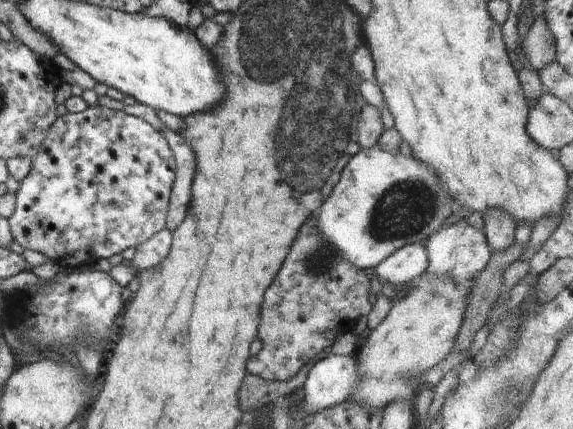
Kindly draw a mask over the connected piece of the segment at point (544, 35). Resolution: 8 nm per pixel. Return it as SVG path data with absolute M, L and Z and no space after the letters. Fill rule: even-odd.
M543 16L534 19L530 31L524 37L523 51L530 65L538 72L542 67L550 65L556 59L556 42L549 26L549 21Z

